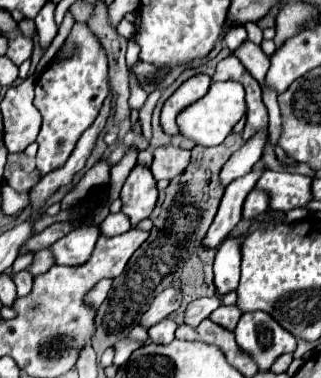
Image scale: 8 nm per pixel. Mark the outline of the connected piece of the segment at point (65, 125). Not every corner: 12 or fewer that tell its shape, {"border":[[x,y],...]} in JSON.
{"border":[[73,25],[35,87],[39,177],[65,165],[107,93],[107,55]]}

